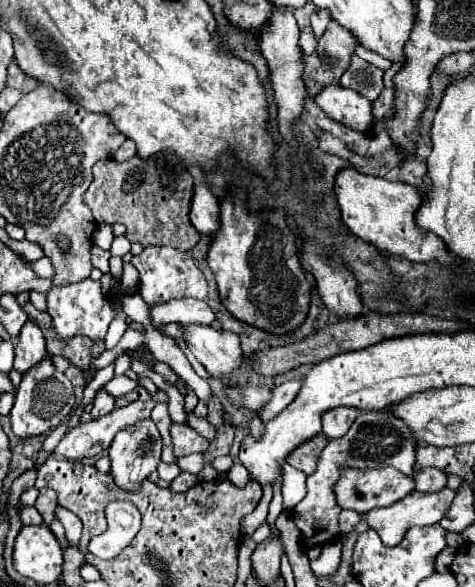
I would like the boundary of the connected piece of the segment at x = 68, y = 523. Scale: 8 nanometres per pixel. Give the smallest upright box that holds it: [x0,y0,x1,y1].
[55,506,83,546]

